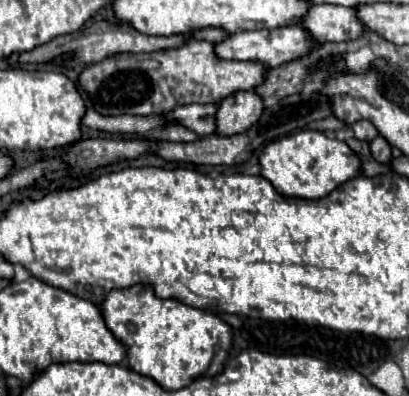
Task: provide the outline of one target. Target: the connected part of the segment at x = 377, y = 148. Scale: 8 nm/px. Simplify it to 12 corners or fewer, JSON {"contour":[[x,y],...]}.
{"contour":[[382,136],[370,142],[372,158],[388,164],[390,144]]}

